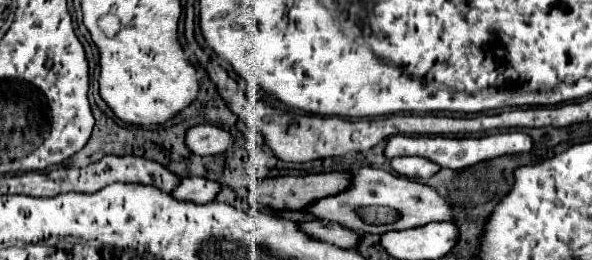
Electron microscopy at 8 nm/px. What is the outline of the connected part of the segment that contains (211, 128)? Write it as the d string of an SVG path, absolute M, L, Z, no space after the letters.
M195 125L185 131L185 145L195 155L217 155L231 147L231 135L215 125Z

